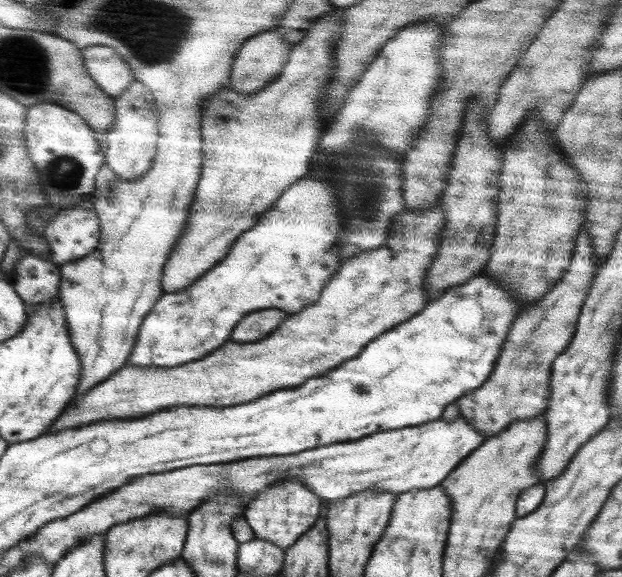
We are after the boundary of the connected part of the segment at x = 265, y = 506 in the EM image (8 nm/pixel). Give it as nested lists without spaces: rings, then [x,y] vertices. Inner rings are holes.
[[[286,478],[266,489],[259,491],[258,496],[246,505],[243,518],[254,529],[255,538],[270,540],[284,549],[294,546],[318,522],[322,497],[311,492],[297,478]]]

